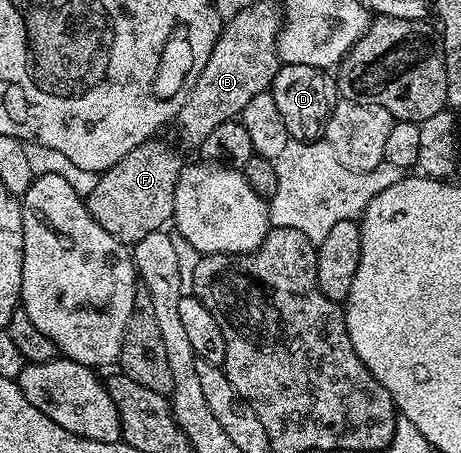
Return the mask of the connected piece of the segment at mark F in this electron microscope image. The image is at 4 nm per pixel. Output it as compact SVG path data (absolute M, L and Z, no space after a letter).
M150 140L139 144L110 170L101 171L95 188L87 195L91 216L115 240L132 244L162 229L173 217L175 184L181 175L183 159L165 142Z

